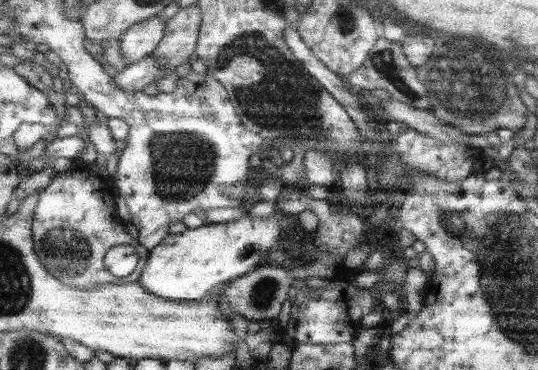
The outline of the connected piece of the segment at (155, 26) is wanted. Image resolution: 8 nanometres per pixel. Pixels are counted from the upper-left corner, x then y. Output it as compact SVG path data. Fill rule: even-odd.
M159 16L135 24L123 36L123 53L129 60L128 66L138 64L154 54L158 45L164 40L167 22Z

